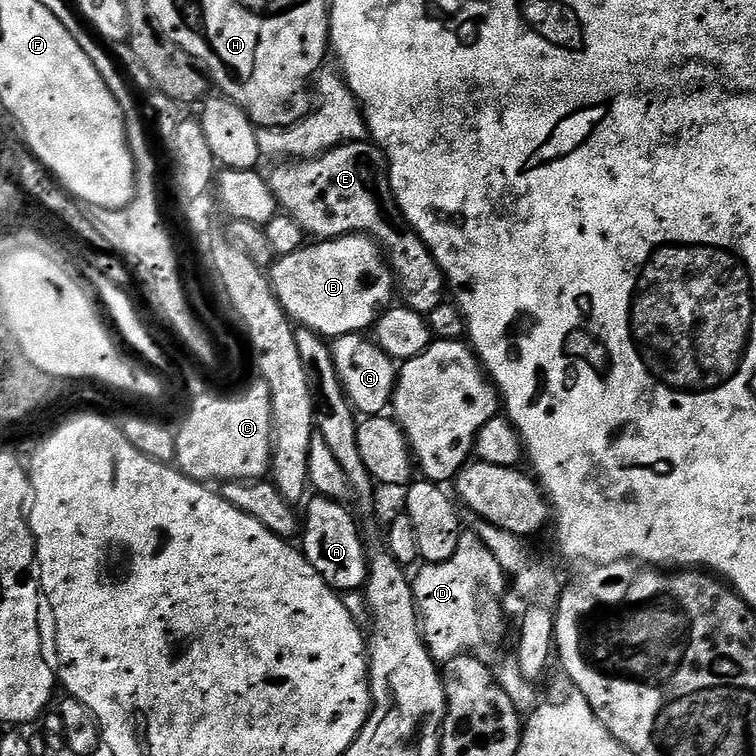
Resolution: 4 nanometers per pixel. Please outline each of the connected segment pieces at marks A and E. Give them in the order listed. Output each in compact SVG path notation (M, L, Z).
M319 494L311 498L312 501L307 501L308 517L305 515L302 520L304 557L337 593L359 593L368 583L368 554L355 518L344 509L345 505L339 500L328 500Z
M363 142L342 144L329 152L312 159L285 159L277 163L272 176L267 177L268 185L272 187L272 193L276 203L282 209L283 215L289 216L298 224L305 234L321 240L333 240L339 236L371 236L380 245L392 270L395 287L405 305L415 312L427 314L434 310L434 306L445 303L446 281L444 271L438 266L432 252L422 242L415 230L408 225L407 220L400 212L398 202L392 193L392 183L388 177L388 157L375 143Z

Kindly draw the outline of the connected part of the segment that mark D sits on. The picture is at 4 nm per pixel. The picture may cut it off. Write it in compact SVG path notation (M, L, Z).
M465 531L463 535L460 537L460 541L458 542L458 550L454 554L454 558L450 558L446 562L438 562L437 564L424 564L422 570L424 572L420 572L417 576L413 575L411 577L412 581L412 593L414 594L414 602L416 603L416 613L420 615L420 629L422 630L422 634L424 635L424 641L426 642L426 646L430 650L430 654L435 658L437 664L443 666L445 664L450 663L454 658L458 658L459 656L473 656L474 658L478 658L483 664L489 668L494 674L494 678L497 682L502 686L502 690L506 690L506 694L510 694L510 698L514 702L514 706L518 711L520 711L521 717L527 718L531 716L534 710L538 710L542 703L542 697L536 693L537 685L535 683L530 682L526 678L522 678L522 670L518 666L518 662L516 661L516 653L515 651L509 650L508 652L504 649L504 584L506 588L506 575L502 568L499 565L498 559L494 558L494 554L490 552L490 550L480 541L479 537L473 531Z

